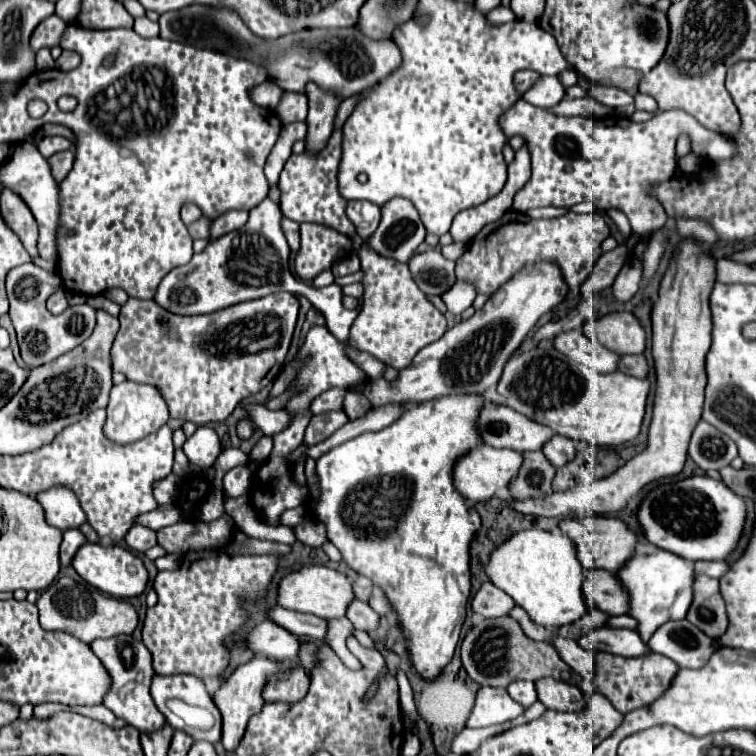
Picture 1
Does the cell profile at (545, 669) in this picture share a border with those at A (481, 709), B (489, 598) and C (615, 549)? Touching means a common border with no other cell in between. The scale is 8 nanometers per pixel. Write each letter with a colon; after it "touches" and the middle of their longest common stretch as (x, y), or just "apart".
A: touches (492, 686)
B: touches (493, 617)
C: apart

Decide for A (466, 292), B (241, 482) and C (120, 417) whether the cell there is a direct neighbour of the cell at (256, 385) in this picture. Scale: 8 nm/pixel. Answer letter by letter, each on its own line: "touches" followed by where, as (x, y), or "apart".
A: apart
B: apart
C: touches (158, 388)

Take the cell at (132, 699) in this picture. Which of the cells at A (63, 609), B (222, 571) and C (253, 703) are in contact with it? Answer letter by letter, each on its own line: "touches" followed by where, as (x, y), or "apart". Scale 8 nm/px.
A: touches (110, 637)
B: touches (150, 654)
C: apart

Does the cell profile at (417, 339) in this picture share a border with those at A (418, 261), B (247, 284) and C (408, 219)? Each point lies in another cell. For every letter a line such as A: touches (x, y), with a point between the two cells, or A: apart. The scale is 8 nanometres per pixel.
A: touches (414, 280)
B: touches (350, 329)
C: touches (382, 255)

